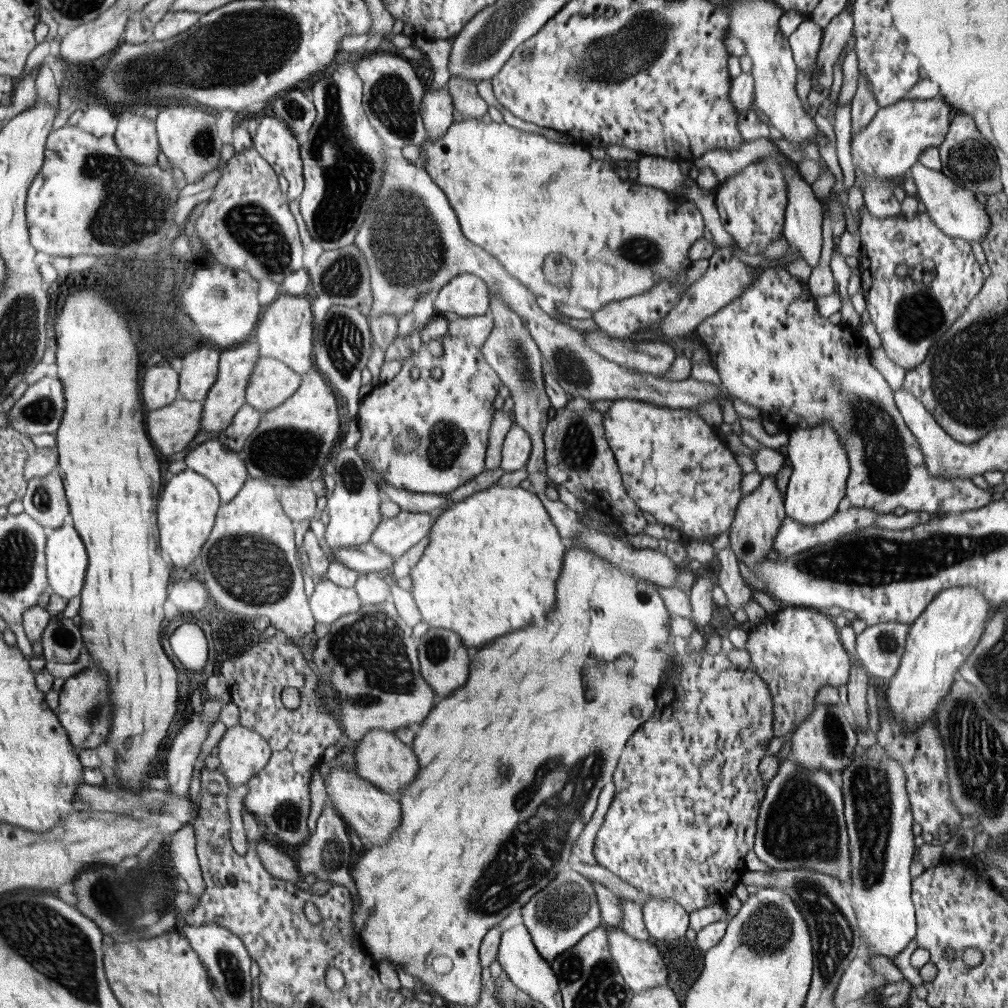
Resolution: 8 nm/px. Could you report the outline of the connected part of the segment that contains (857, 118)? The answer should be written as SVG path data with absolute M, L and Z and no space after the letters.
M860 74L858 79L858 89L851 102L851 134L856 134L864 130L874 115L878 112L879 104L873 97L873 92L869 88L867 80Z

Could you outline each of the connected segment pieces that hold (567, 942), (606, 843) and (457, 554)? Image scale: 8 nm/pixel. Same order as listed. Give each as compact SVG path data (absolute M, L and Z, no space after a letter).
M571 866L562 870L562 872L558 872L555 878L550 881L548 887L543 890L543 894L535 895L521 908L521 911L523 924L526 925L528 932L531 934L533 943L541 957L548 962L568 950L568 948L576 946L576 943L580 942L585 934L593 934L593 930L603 924L601 908L592 884L582 874L572 870Z
M686 646L680 648L680 652L676 652L674 666L677 665L681 665L681 673L677 679L670 681L670 685L665 685L664 689L660 689L660 694L666 694L666 696L660 696L656 714L636 729L632 738L627 740L624 751L621 753L613 777L615 796L608 813L604 816L600 831L597 833L593 855L598 864L619 876L626 884L634 886L636 890L646 892L652 898L670 899L690 913L711 904L727 904L728 898L733 895L734 887L741 880L741 876L748 871L744 858L754 848L758 810L764 801L768 787L768 781L762 780L758 765L766 756L766 749L770 740L775 737L775 730L772 726L773 698L771 690L752 668L736 667L732 661L729 661L729 656L725 652L712 655L708 654L704 648L688 651Z
M492 485L487 489L478 491L474 495L466 497L462 501L456 503L456 505L448 506L443 511L440 511L429 530L427 536L428 544L422 554L422 557L418 559L416 565L411 568L410 575L412 579L413 589L412 594L424 620L434 626L434 628L448 628L448 630L456 630L456 634L460 634L460 638L464 638L464 642L468 642L470 646L482 646L498 636L504 636L504 634L510 634L514 630L520 630L528 624L534 624L538 618L546 618L548 612L554 610L554 604L556 604L556 589L557 580L560 576L564 556L567 548L562 544L562 537L559 535L556 525L552 522L551 516L548 514L544 503L540 500L540 497L536 493L532 493L530 490L524 488L511 487L508 485Z

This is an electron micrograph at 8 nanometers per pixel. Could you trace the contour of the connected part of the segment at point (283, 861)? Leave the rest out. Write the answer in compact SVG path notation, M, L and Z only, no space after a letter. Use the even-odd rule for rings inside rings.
M269 842L257 844L255 849L257 850L256 856L260 856L261 861L264 862L264 866L272 876L298 885L301 874L296 863L289 855L279 852L278 848L272 846Z

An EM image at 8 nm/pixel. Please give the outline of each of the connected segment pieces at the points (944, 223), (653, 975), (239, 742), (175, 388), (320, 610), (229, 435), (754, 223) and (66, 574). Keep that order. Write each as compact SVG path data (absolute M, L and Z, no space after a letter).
M920 161L912 166L908 174L911 175L917 186L916 194L918 194L920 202L924 204L926 213L930 215L930 218L944 234L954 238L962 238L968 242L973 240L981 242L981 238L988 232L991 225L982 197L970 190L964 190L941 170L929 169Z
M607 927L607 933L613 961L634 993L667 986L668 970L653 941L638 940L620 927Z
M242 725L230 727L218 743L221 771L234 788L248 783L271 761L272 746L263 735Z
M165 363L148 367L144 373L143 397L148 411L172 404L180 398L180 374Z
M316 578L316 586L311 596L311 611L316 622L332 624L341 616L359 610L358 595L353 592L340 592L341 586L335 581Z
M245 403L239 413L232 419L227 429L221 430L218 439L225 447L240 451L243 449L246 439L257 430L261 413Z
M766 157L761 161L749 164L734 176L727 178L715 189L715 203L721 223L728 234L744 252L762 254L773 240L780 238L784 232L788 189L781 164L788 157Z
M70 515L65 518L65 522L60 528L53 529L50 533L46 552L48 582L51 582L53 593L70 600L80 595L85 585L85 577L89 566L87 547L79 531L75 529Z

